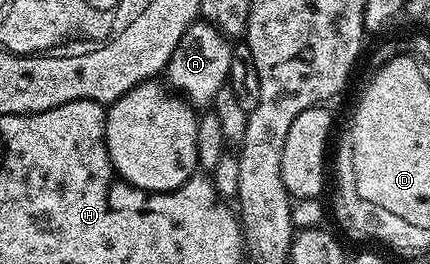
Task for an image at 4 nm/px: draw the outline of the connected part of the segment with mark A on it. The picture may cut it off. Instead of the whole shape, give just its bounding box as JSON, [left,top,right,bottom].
[164,18,232,109]

